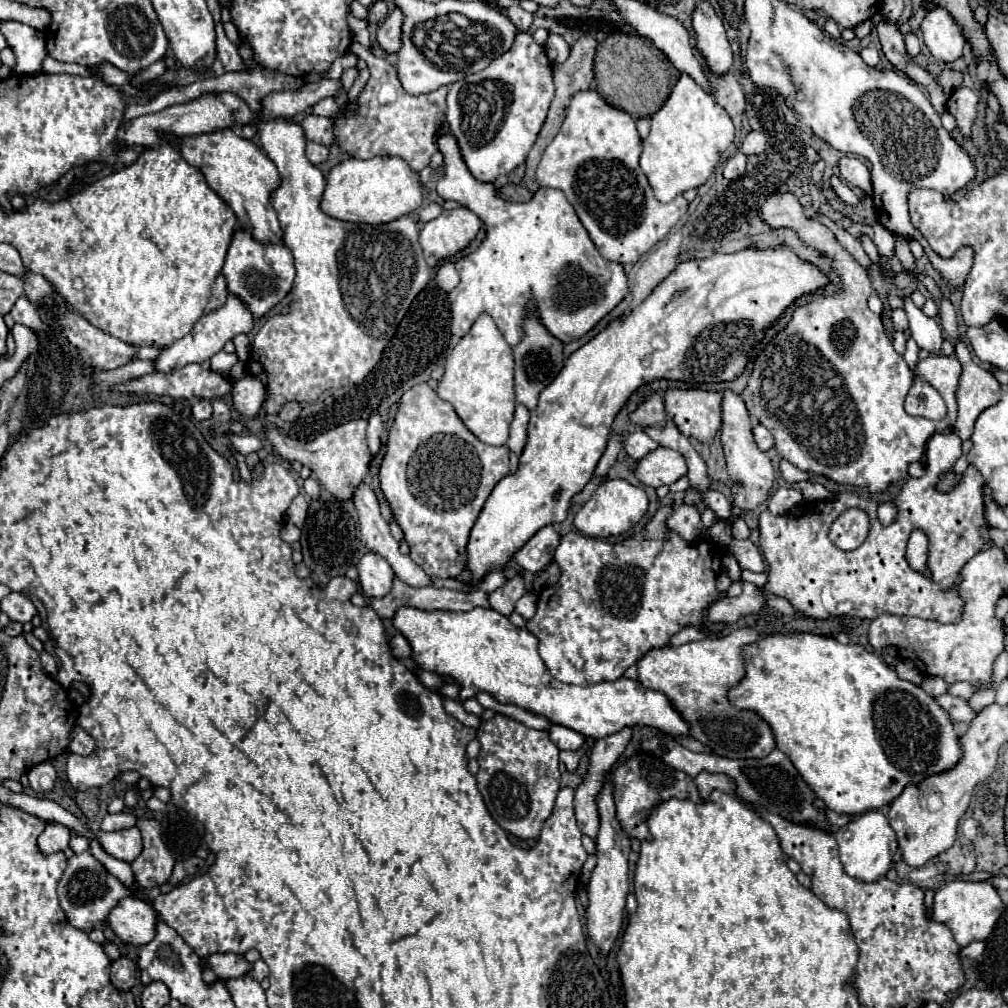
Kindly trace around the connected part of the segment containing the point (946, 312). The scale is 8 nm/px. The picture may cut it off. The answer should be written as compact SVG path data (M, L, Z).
M943 299L943 303L941 303L941 309L939 309L939 321L941 321L943 331L945 331L949 337L957 337L957 335L959 335L959 333L957 333L955 309L953 309L953 305L951 305L947 299Z

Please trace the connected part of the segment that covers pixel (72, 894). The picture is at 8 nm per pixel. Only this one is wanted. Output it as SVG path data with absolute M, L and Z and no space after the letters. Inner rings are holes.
M89 851L75 853L67 859L67 869L63 871L63 877L57 887L59 903L69 919L69 923L75 929L81 929L85 933L93 929L101 929L111 913L111 909L125 897L133 895L133 889L121 883L117 877L113 877Z

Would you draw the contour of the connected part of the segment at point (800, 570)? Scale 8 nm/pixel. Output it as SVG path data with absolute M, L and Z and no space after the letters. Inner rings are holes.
M935 433L927 443L925 475L907 479L893 499L899 513L891 525L883 525L877 519L877 501L861 497L855 491L841 491L833 501L803 501L785 515L773 515L765 509L759 515L759 549L769 563L769 581L763 589L785 597L795 611L815 619L839 615L875 619L883 613L893 613L941 623L957 621L957 617L961 617L961 597L953 593L953 585L957 585L957 577L961 577L961 565L977 555L989 541L983 477L977 467L967 467L955 491L939 493L935 489L939 475L951 471L961 455L961 439L955 433ZM851 507L869 513L871 531L861 547L841 551L829 541L829 527L839 513ZM913 529L921 529L929 539L927 567L931 577L911 569L907 563L907 541Z

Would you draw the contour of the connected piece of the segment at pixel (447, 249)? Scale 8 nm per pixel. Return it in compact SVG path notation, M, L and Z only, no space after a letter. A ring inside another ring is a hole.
M465 207L443 211L441 217L423 225L419 243L429 267L439 267L441 261L455 257L479 233L481 221Z

